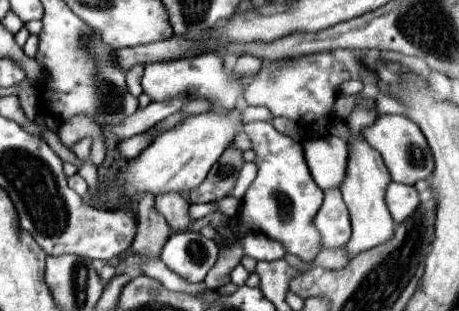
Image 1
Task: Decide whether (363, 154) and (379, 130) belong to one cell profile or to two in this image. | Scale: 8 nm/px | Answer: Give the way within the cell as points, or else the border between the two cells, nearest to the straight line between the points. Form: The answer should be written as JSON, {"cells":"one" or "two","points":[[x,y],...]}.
{"cells":"two","points":[[378,115],[370,126],[364,127],[361,130],[361,134],[364,141],[382,156],[383,162],[390,172],[392,182]]}

